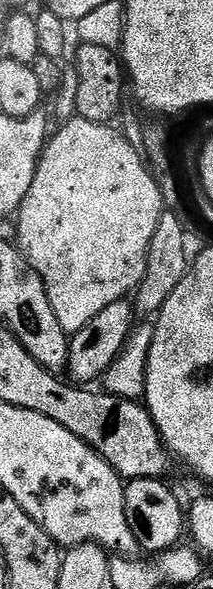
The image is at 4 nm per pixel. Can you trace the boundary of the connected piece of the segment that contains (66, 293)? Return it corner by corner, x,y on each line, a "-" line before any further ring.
75,116
68,122
58,126
59,130
49,137
43,151
42,159
38,162
38,171
32,180
32,188
28,188
28,196
24,196
22,207
18,210
16,221
18,221
18,238
16,245
22,254
32,264
32,268
44,280
44,288
48,292
48,300
52,304
52,312
56,312
56,320
60,320
60,328
68,336
73,336
97,316
104,312
108,304
116,304
123,301
127,296
133,295
142,283
142,277
146,271
146,257
148,256
148,244
152,244
152,232
156,232
156,224
160,224
160,216
164,212
161,190
153,178
150,167
145,157
140,153
139,147
134,146
118,130
113,130
113,125
104,122
93,122
89,116

